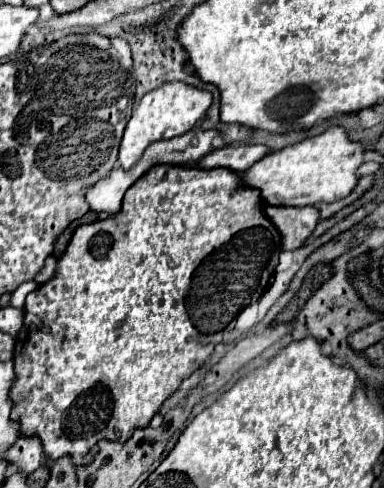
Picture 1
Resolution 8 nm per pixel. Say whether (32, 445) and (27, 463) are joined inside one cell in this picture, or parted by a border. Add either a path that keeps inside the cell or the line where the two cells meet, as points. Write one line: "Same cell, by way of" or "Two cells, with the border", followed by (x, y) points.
Same cell, by way of (26, 457)

